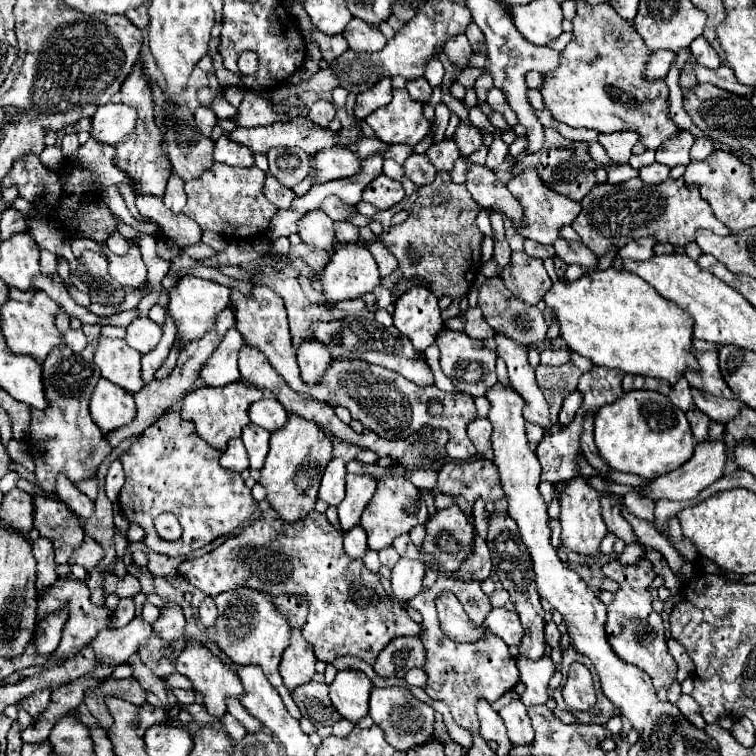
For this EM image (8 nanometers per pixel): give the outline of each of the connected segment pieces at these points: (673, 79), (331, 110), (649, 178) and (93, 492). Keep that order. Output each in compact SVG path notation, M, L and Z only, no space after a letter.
M673 62L673 70L665 76L669 88L669 114L671 119L681 129L687 130L697 138L709 138L703 131L695 126L683 107L683 92L679 87L679 68Z
M325 100L315 102L309 110L309 120L313 120L315 126L325 126L327 128L329 122L333 120L333 116L335 116L335 106L331 102L325 102Z
M651 164L651 166L645 166L639 170L639 178L645 182L645 184L661 184L669 178L669 168L663 166L663 164Z
M93 476L91 480L87 480L87 482L81 482L81 484L77 484L77 488L89 498L89 500L95 500L97 498L97 478Z

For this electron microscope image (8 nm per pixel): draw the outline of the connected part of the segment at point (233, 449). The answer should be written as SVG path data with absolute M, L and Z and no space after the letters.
M239 438L229 440L227 450L221 456L221 466L229 468L229 470L237 470L237 472L243 472L245 468L249 468L247 452L245 452L245 446L243 446L243 442Z

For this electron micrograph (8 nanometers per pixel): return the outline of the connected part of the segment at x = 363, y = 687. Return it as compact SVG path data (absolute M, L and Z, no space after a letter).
M341 670L329 686L329 698L341 718L357 724L369 712L371 680L359 670Z

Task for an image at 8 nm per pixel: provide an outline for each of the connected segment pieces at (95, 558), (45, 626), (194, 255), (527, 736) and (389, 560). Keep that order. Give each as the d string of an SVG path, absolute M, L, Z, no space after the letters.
M85 536L83 544L71 554L69 564L79 564L87 570L91 570L93 566L97 566L97 562L103 558L103 548L89 536Z
M61 610L59 614L47 616L41 624L39 624L39 634L37 634L37 652L39 654L51 654L55 652L59 638L61 638L61 628L67 620L65 610Z
M199 242L193 246L185 247L184 251L188 254L189 257L195 260L203 260L217 254L213 248L202 242Z
M519 700L505 706L499 712L499 716L503 718L509 740L515 746L529 746L529 742L533 742L533 728L531 728L531 722L527 716L527 708Z
M387 546L385 550L379 552L379 558L381 558L381 564L383 566L393 568L397 564L397 560L399 560L399 554L397 554L397 550L393 550L393 546Z

